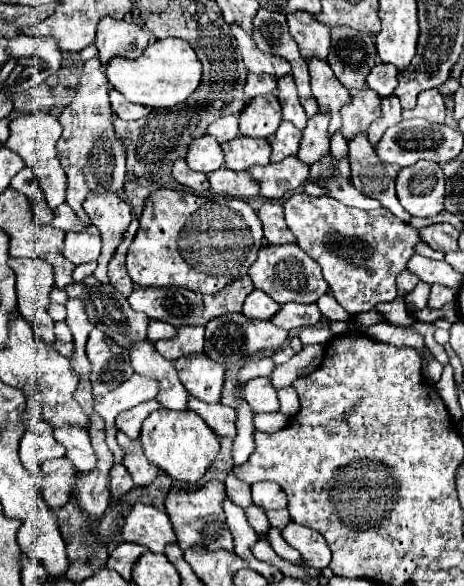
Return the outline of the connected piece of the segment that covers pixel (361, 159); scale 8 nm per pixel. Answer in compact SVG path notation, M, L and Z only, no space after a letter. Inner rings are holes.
M355 135L355 139L349 141L349 161L353 171L353 183L361 191L365 191L365 195L381 201L381 205L387 207L393 215L409 223L411 215L399 205L399 199L395 195L397 167L381 163L367 135L363 135L363 139L359 137L361 135Z

